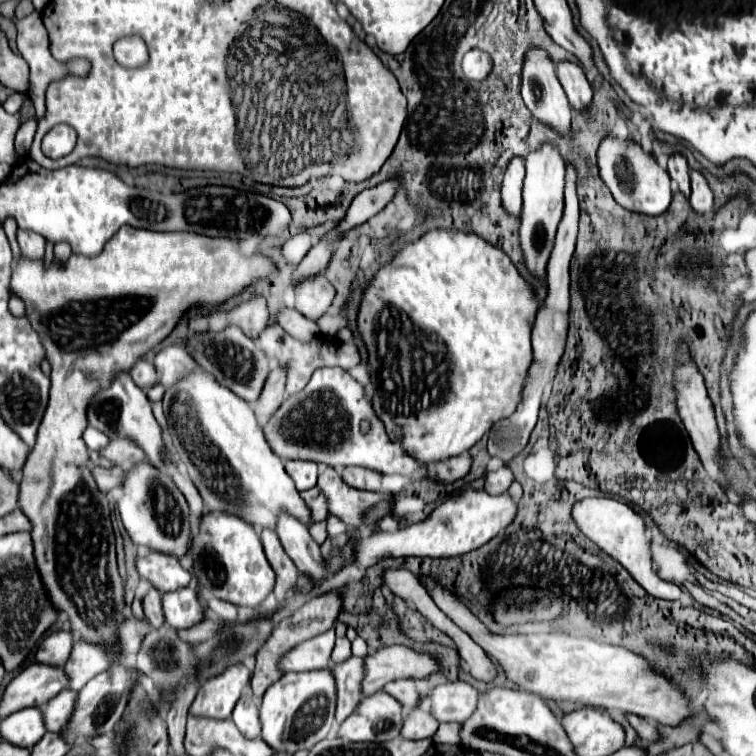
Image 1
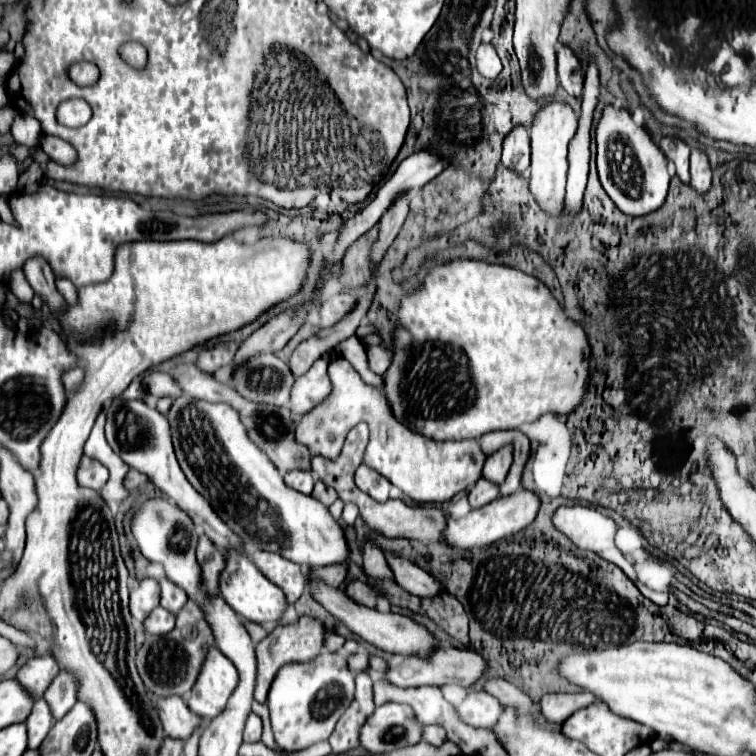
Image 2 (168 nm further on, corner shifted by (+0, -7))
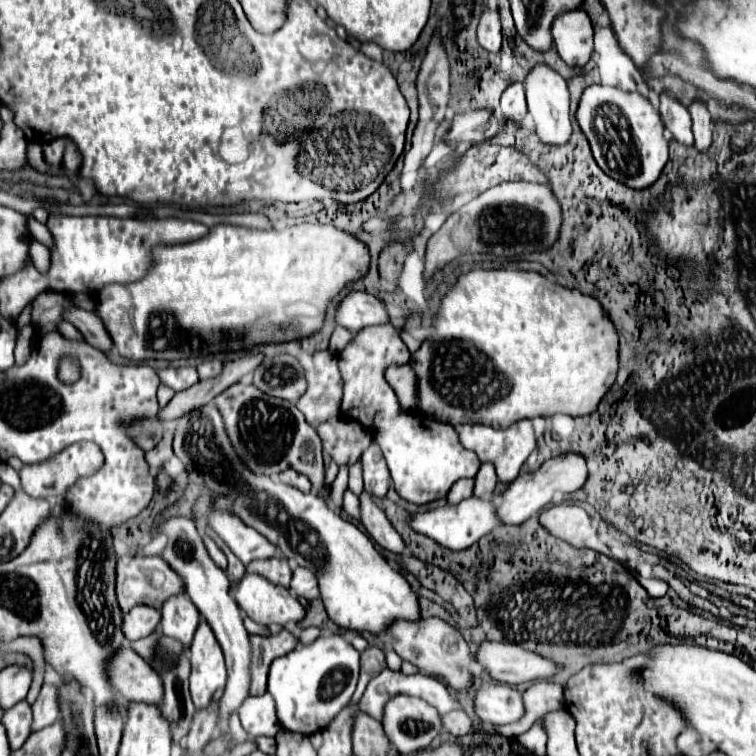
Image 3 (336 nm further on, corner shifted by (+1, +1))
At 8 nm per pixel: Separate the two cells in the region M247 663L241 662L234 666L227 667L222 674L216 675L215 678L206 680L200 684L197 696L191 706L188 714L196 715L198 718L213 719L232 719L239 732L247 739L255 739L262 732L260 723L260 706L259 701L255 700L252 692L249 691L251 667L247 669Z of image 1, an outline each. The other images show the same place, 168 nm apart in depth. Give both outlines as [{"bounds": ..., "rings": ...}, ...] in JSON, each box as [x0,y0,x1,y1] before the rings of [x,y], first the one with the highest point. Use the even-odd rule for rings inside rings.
[{"bounds":[188,662,251,719],"rings":[[[241,662],[200,684],[188,714],[198,718],[228,719],[244,690],[249,689],[251,667]]]},{"bounds":[230,689,261,739],"rings":[[[249,689],[244,690],[241,698],[237,700],[230,719],[247,739],[255,739],[261,735],[259,701],[255,700]]]}]

